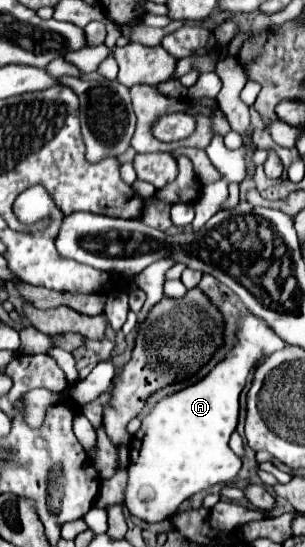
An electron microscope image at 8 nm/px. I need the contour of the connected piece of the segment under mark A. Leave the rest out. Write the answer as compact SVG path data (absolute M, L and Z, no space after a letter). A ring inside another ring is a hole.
M241 314L237 336L237 346L205 380L163 398L141 418L143 424L131 440L131 464L127 468L129 486L125 504L131 516L147 524L163 522L195 492L207 490L217 482L231 482L237 476L241 458L229 448L229 436L235 432L239 420L239 394L251 366L285 346L261 318L251 314Z

